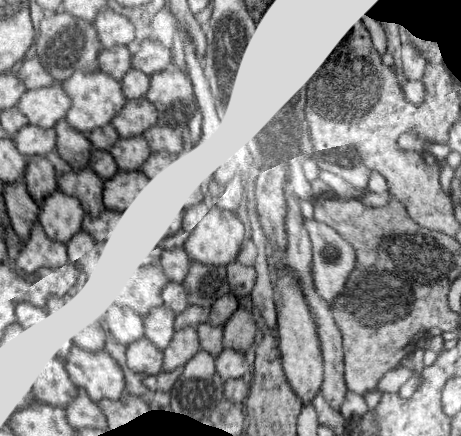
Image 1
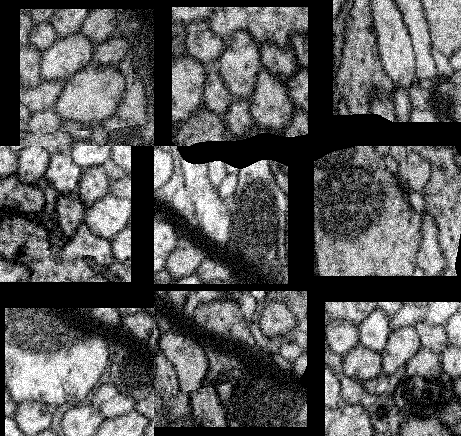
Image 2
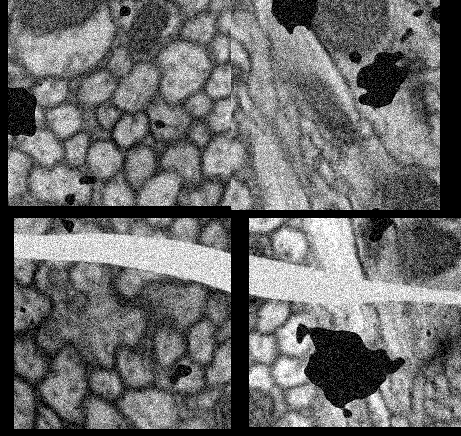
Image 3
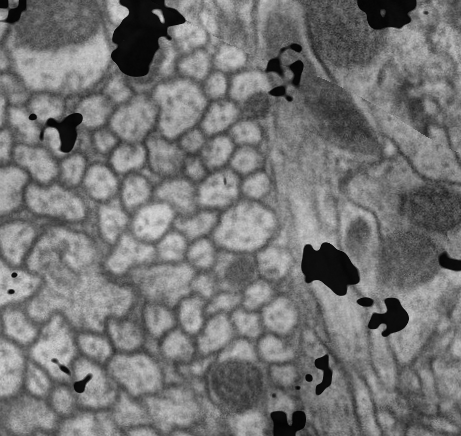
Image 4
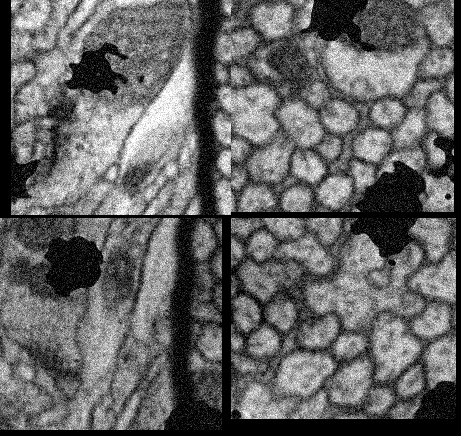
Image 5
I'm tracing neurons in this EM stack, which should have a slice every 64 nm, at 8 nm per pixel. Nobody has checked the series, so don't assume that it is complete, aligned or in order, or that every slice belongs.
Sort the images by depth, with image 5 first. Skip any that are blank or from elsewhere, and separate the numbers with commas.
5, 3, 4, 1, 2

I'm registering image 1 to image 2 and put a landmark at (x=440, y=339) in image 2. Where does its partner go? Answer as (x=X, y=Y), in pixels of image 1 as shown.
(x=214, y=343)

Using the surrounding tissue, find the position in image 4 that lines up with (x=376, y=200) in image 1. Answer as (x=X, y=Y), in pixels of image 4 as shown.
(x=388, y=163)

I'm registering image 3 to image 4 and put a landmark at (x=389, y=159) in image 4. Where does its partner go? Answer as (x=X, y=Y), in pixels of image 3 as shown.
(x=362, y=139)

